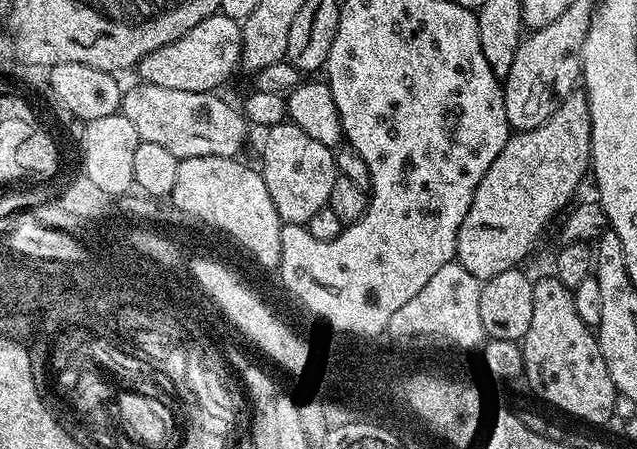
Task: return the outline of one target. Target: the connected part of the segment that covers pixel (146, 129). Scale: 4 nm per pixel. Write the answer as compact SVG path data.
M157 81L146 82L123 93L120 113L132 120L141 141L166 146L179 160L204 156L232 158L241 155L248 123L237 105L229 106L218 96L214 92L180 92L164 88Z

